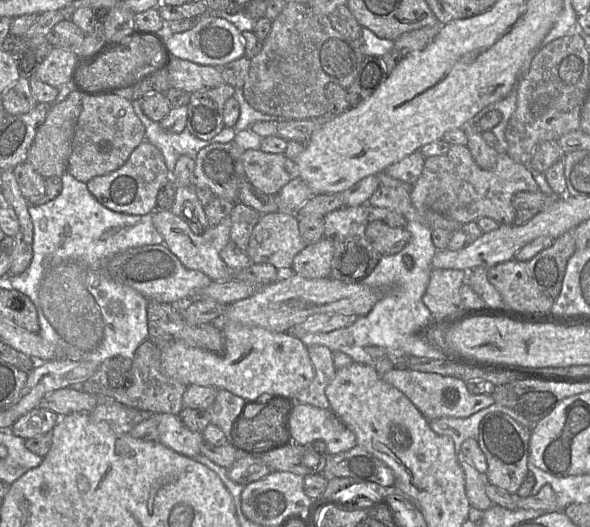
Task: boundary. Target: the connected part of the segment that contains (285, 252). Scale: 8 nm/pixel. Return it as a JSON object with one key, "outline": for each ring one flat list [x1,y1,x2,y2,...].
{"outline":[[295,213,261,215,246,249,252,263,271,264,282,274,289,273,294,257,307,246,301,238,298,224]]}

